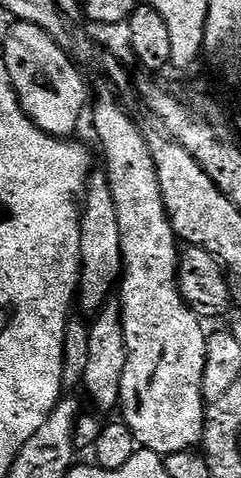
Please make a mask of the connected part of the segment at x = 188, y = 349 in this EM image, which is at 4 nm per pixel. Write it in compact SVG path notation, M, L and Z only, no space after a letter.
M112 90L101 91L97 95L97 104L93 107L93 131L97 134L97 143L101 146L101 151L105 154L105 164L103 170L111 187L111 194L115 201L115 213L119 213L119 237L121 238L121 261L123 264L123 274L119 284L119 302L121 304L121 320L123 321L123 337L127 341L127 369L123 369L123 381L121 382L121 402L120 410L125 410L123 422L129 426L131 433L137 439L138 444L144 450L153 451L159 456L170 455L171 453L183 453L192 451L201 443L201 438L205 432L205 409L207 400L203 393L203 365L207 365L207 331L204 331L202 320L193 312L192 307L186 303L181 295L181 289L177 286L177 264L179 262L179 240L173 232L173 226L169 220L167 209L163 205L163 189L159 189L159 173L155 169L155 161L149 152L149 140L146 132L141 132L133 124L131 116L125 112L125 107L116 99Z

